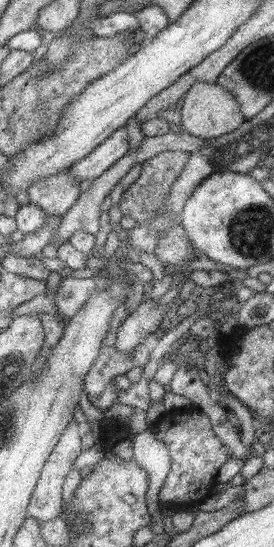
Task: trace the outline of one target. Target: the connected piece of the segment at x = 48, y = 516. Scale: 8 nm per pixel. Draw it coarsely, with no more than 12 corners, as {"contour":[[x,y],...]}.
{"contour":[[75,419],[47,455],[26,509],[39,524],[65,511],[61,488],[81,452]]}

